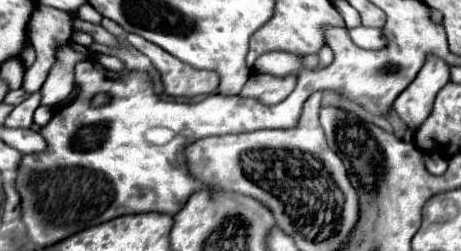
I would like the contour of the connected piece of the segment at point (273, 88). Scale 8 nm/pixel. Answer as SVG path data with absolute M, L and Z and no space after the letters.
M252 73L250 79L242 88L242 97L253 97L264 104L272 105L277 103L277 98L283 98L290 93L296 85L295 76L274 77L274 75L262 75L262 73Z

